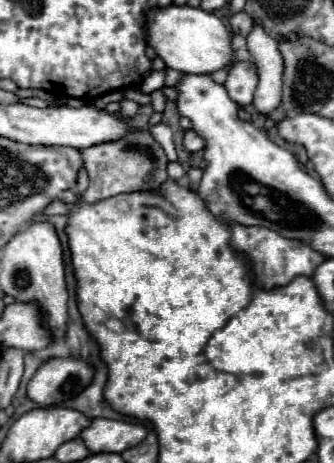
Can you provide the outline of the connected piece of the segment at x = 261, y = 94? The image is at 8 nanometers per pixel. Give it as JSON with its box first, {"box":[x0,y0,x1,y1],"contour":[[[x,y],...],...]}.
{"box":[246,26,284,116],"contour":[[[254,26],[246,40],[260,76],[258,88],[254,92],[254,106],[260,114],[268,116],[280,104],[282,98],[284,60],[278,50],[278,40],[270,38],[260,26]]]}

